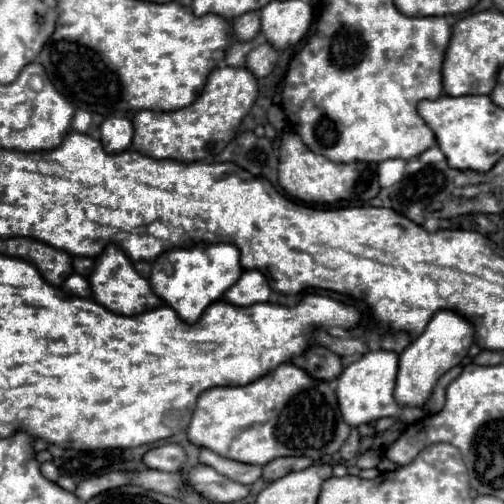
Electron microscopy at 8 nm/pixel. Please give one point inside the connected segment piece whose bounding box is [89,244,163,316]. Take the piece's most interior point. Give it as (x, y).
(116, 285)

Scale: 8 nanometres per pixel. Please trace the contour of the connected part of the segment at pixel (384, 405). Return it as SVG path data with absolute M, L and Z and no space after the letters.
M375 350L375 352L367 352L361 360L349 364L349 366L341 372L341 376L337 378L339 410L341 410L341 414L343 414L343 420L347 420L347 424L349 424L351 428L357 428L359 424L375 422L375 420L385 418L385 416L397 416L397 418L401 418L405 424L415 424L417 420L423 418L423 414L405 414L407 410L401 408L401 406L395 402L395 398L393 398L397 360L399 360L399 356L397 356L395 352Z

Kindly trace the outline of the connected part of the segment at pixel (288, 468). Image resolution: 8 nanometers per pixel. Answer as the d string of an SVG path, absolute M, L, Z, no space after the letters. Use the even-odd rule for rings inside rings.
M275 458L271 460L269 464L263 466L263 480L265 482L273 482L273 480L279 480L283 478L287 472L293 472L293 470L305 470L307 466L311 466L313 460L311 458Z

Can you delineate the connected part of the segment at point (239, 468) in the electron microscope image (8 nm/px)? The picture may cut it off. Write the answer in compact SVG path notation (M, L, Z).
M199 448L199 462L207 464L211 468L215 468L219 474L239 482L239 484L253 484L259 476L261 476L261 468L259 466L251 466L251 464L241 464L229 458L223 458L215 452L211 452L209 448Z

